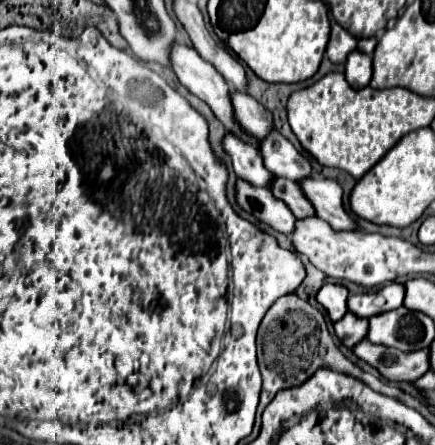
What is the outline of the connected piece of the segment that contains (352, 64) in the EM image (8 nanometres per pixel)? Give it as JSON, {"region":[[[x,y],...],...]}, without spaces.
{"region":[[[355,49],[345,63],[345,77],[349,81],[351,87],[361,89],[367,87],[371,83],[373,77],[373,59],[365,53],[361,53],[359,49]]]}

